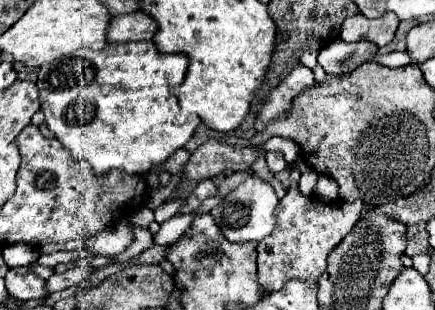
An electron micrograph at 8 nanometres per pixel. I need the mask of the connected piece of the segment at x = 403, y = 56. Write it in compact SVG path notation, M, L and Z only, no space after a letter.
M407 52L377 54L377 56L373 58L373 62L381 64L381 66L389 66L389 68L399 68L399 66L407 66L407 64L409 64L409 54L407 54Z

